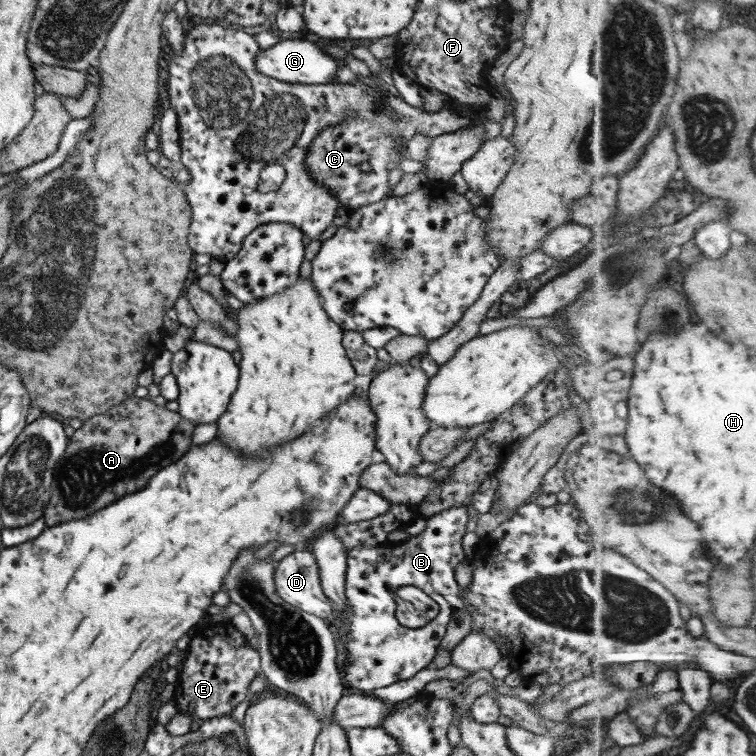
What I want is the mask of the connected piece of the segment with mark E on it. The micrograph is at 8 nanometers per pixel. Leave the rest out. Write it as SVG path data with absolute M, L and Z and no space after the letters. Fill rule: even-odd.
M229 621L194 630L185 651L186 657L178 668L178 677L170 698L177 714L203 721L230 715L235 705L243 702L251 680L261 673L258 649L251 647L249 641Z

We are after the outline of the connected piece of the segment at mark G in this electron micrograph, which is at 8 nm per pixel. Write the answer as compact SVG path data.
M285 39L277 41L267 49L260 49L253 59L255 71L289 84L327 84L336 77L336 60L327 55L323 49L306 39Z

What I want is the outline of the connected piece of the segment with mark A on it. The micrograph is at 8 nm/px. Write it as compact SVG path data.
M131 396L120 404L110 407L101 415L94 415L82 421L81 427L68 434L68 441L61 457L52 468L53 484L50 486L48 501L42 512L47 527L89 516L115 502L117 498L141 490L146 482L164 466L173 464L191 446L190 436L194 424L181 418L177 412L155 406L150 398Z

